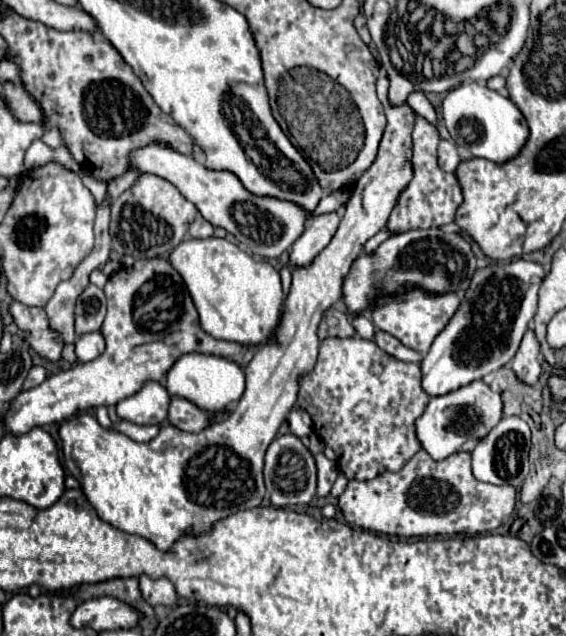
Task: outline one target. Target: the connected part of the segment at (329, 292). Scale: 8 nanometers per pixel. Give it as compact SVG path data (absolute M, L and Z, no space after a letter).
M381 75L377 81L377 95L385 107L387 127L383 131L375 161L355 183L353 195L345 205L345 215L331 243L309 265L291 269L293 281L291 281L291 291L283 305L283 319L275 331L275 337L269 343L265 343L261 349L257 349L251 363L247 365L245 369L247 387L237 407L233 409L233 413L221 423L215 423L213 427L203 429L201 433L187 433L173 425L165 425L159 429L157 437L151 439L149 443L137 443L113 427L109 429L101 427L95 415L91 413L77 413L71 419L67 419L67 425L59 427L65 467L81 483L89 503L95 507L97 515L105 523L125 533L145 537L151 543L155 543L159 549L167 551L173 545L173 541L187 531L191 533L207 531L215 521L227 515L261 505L265 497L265 483L263 483L265 451L275 439L277 429L287 419L289 411L297 401L299 375L311 371L311 367L315 365L317 349L319 349L317 327L319 327L321 315L325 313L325 309L329 309L335 301L341 299L343 277L347 275L351 263L363 251L365 241L375 233L379 233L381 229L385 229L385 223L389 219L389 213L395 207L395 199L399 191L403 191L403 187L411 181L411 163L407 163L407 159L411 159L411 127L415 123L415 113L409 105L389 107L387 89L389 89L389 79Z

